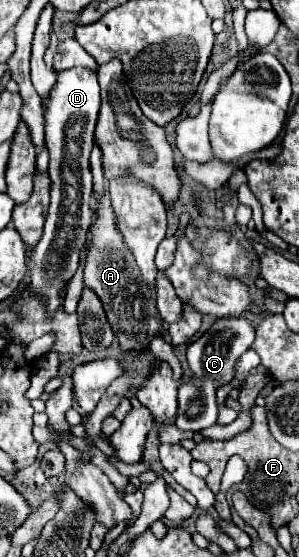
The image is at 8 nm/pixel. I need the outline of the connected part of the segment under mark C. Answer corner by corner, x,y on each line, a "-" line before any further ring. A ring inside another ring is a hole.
225,317
225,319
217,319
197,341
187,345
187,363
193,371
193,377
189,383
181,385
179,393
177,393
179,411
177,411
175,425
179,429
199,431
199,429
215,425
215,421
217,421
215,393
219,387
227,385
235,377
235,363
251,347
253,341
255,341
255,327
245,317
-
197,395
203,397
203,405
201,405
201,411
197,413
197,417
191,419
191,417
187,417
187,409
189,409
191,399

